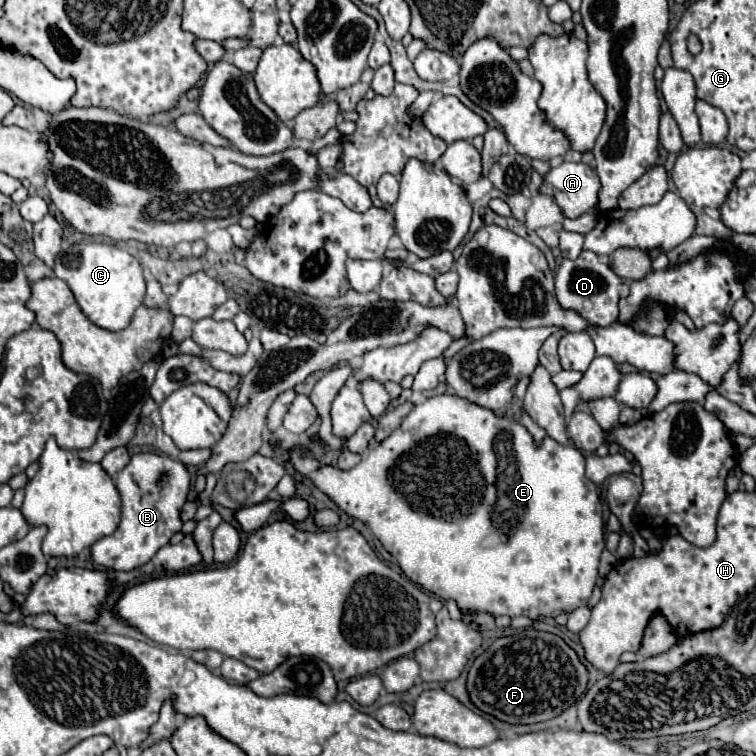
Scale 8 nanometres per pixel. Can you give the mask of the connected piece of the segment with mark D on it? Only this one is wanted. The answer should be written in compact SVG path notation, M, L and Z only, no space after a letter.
M583 251L577 259L563 259L555 275L555 293L563 309L575 309L599 327L613 325L619 319L619 301L629 297L629 283L617 277L609 265L601 263L591 251Z

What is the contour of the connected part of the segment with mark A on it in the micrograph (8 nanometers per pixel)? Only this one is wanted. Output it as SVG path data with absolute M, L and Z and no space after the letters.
M563 161L561 165L549 169L549 173L543 177L539 193L551 195L555 199L555 203L559 205L561 213L567 219L577 219L577 217L581 217L583 213L587 213L589 209L593 209L597 205L597 193L599 193L599 189L601 189L599 175L597 175L597 171L591 165Z

